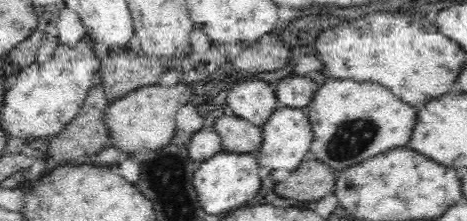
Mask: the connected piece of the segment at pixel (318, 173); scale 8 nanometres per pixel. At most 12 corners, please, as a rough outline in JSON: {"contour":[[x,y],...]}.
{"contour":[[304,159],[275,193],[319,201],[334,193],[335,169]]}

